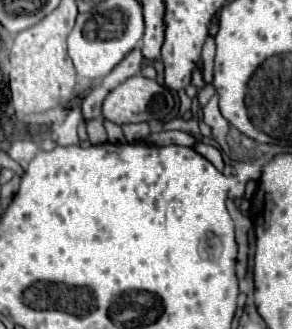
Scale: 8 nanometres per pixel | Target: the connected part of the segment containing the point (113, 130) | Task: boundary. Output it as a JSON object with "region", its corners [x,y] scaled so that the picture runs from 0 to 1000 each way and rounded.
{"region":[[[356,362],[356,386],[363,386],[363,398],[370,398],[370,422],[377,422],[384,435],[432,435],[425,404],[418,404],[418,392],[411,392],[397,374]]]}

